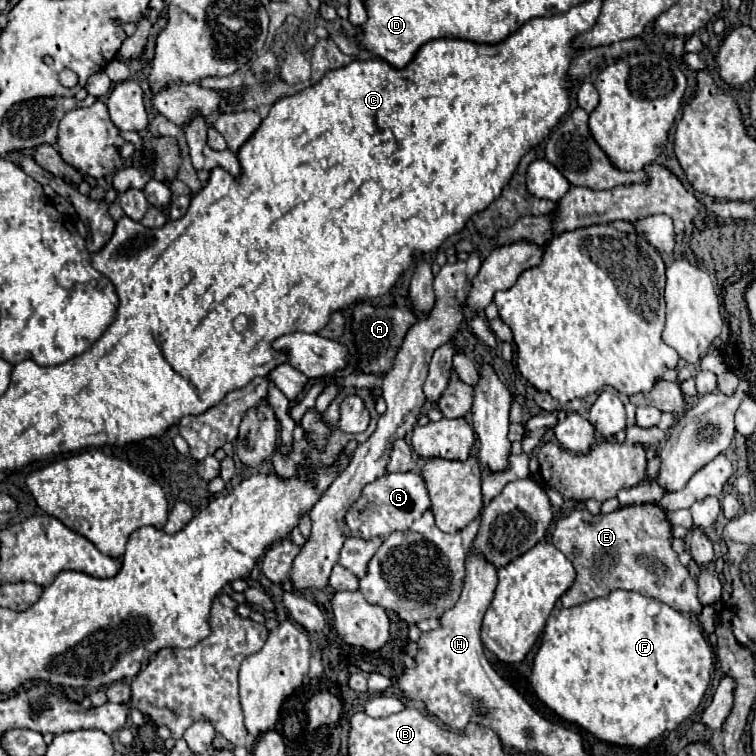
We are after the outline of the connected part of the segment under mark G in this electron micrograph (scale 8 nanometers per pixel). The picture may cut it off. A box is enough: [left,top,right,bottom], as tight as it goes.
[346,472,430,538]

